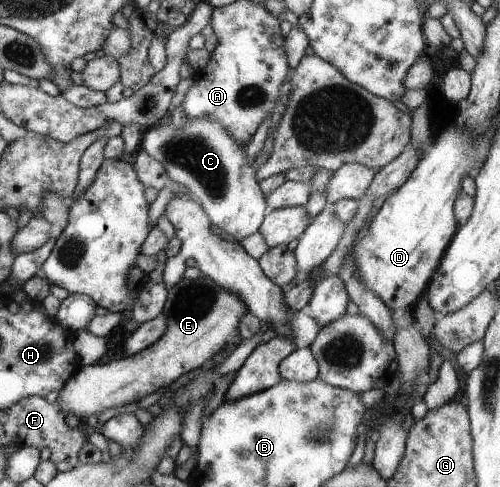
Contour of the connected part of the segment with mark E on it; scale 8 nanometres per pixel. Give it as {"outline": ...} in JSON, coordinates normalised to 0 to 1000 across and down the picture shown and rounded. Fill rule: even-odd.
{"outline":[[[396,567],[390,575],[362,571],[342,591],[334,591],[334,604],[324,626],[322,647],[328,649],[332,667],[328,684],[294,715],[282,717],[258,731],[236,733],[216,745],[162,745],[154,760],[144,766],[116,801],[116,815],[110,825],[118,832],[120,844],[132,852],[144,846],[162,867],[180,856],[196,854],[202,844],[216,836],[244,834],[252,828],[276,825],[298,807],[324,803],[360,770],[386,760],[434,725],[460,696],[462,684],[474,680],[478,655],[496,641],[488,620],[462,598],[444,593],[430,577],[412,567]]]}

